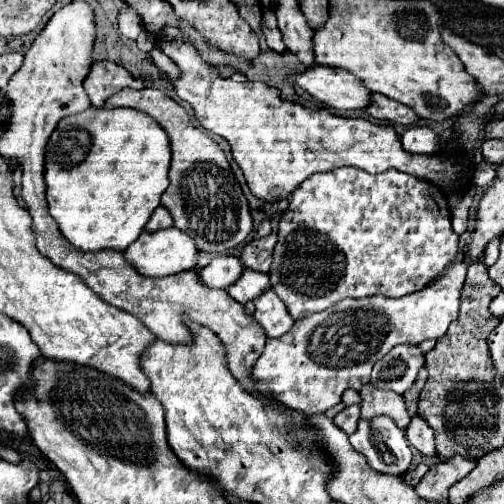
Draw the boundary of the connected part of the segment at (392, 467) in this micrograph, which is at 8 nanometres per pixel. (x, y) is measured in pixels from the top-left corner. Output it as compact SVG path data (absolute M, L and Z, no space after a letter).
M386 415L360 419L356 433L350 435L350 443L366 457L368 465L380 473L402 475L410 467L412 449L404 431Z

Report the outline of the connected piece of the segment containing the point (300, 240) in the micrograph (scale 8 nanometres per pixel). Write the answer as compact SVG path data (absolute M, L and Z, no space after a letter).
M340 167L340 169L334 169L334 171L310 175L290 195L290 205L278 221L278 243L276 243L274 253L272 253L270 281L272 281L272 289L276 291L276 295L286 303L290 315L294 319L302 319L302 317L314 315L318 311L324 311L324 309L336 305L338 301L342 301L346 297L352 297L352 299L364 299L364 297L372 297L372 295L402 297L402 295L420 291L428 283L432 283L438 275L442 275L444 269L448 269L452 265L452 261L456 259L456 253L458 253L458 241L460 241L460 237L452 231L452 223L450 223L448 195L438 185L434 185L430 181L424 181L424 179L418 179L418 177L412 177L412 175L406 175L398 169L388 169L386 173L370 175L370 173L360 171L356 167Z

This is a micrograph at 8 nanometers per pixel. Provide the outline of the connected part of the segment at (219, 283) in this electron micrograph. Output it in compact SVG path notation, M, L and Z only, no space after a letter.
M218 255L206 267L200 269L200 275L202 275L202 281L206 281L206 285L216 289L226 289L242 275L242 271L244 271L244 265L238 257Z

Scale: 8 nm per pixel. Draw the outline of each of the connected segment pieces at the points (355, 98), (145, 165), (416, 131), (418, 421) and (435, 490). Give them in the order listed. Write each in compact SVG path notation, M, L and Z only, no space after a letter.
M314 65L302 73L290 75L290 79L310 93L314 99L334 109L364 109L370 101L370 91L346 69Z
M86 109L86 113L78 113L74 117L66 117L58 123L56 131L52 133L48 147L46 147L46 199L50 207L50 215L56 219L62 235L80 251L102 251L102 249L114 249L114 251L124 251L130 243L138 239L138 235L144 231L144 225L150 217L150 213L160 205L160 195L168 187L168 167L170 167L170 141L166 139L164 129L148 115L142 111L134 109Z
M408 127L402 135L402 145L410 153L432 155L440 149L440 139L430 127Z
M416 415L410 419L410 425L406 429L408 441L424 455L436 455L436 443L434 443L434 431L426 425L426 421Z
M452 457L446 463L436 463L416 485L416 493L426 501L448 503L450 487L470 473L470 469L474 469L474 461L466 457Z

